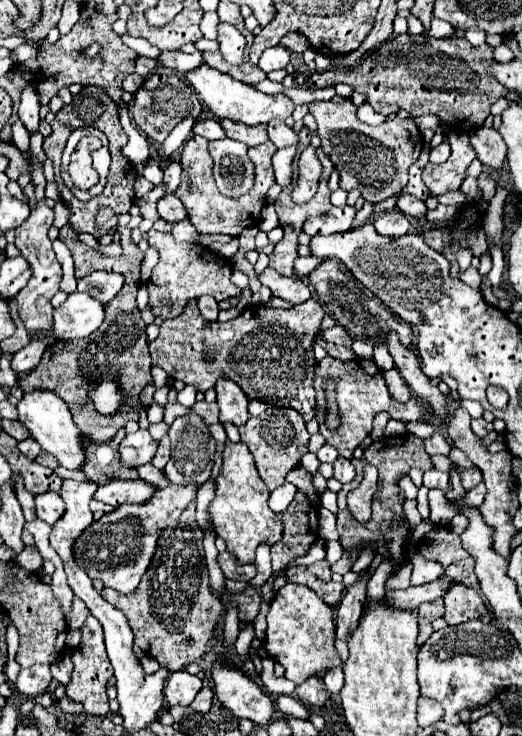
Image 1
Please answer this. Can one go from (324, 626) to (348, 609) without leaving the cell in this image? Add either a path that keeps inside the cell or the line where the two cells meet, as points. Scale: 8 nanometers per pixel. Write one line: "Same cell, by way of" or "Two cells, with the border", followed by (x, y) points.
Two cells, with the border (335, 608), (335, 646), (337, 652), (339, 653), (341, 662), (343, 664)

